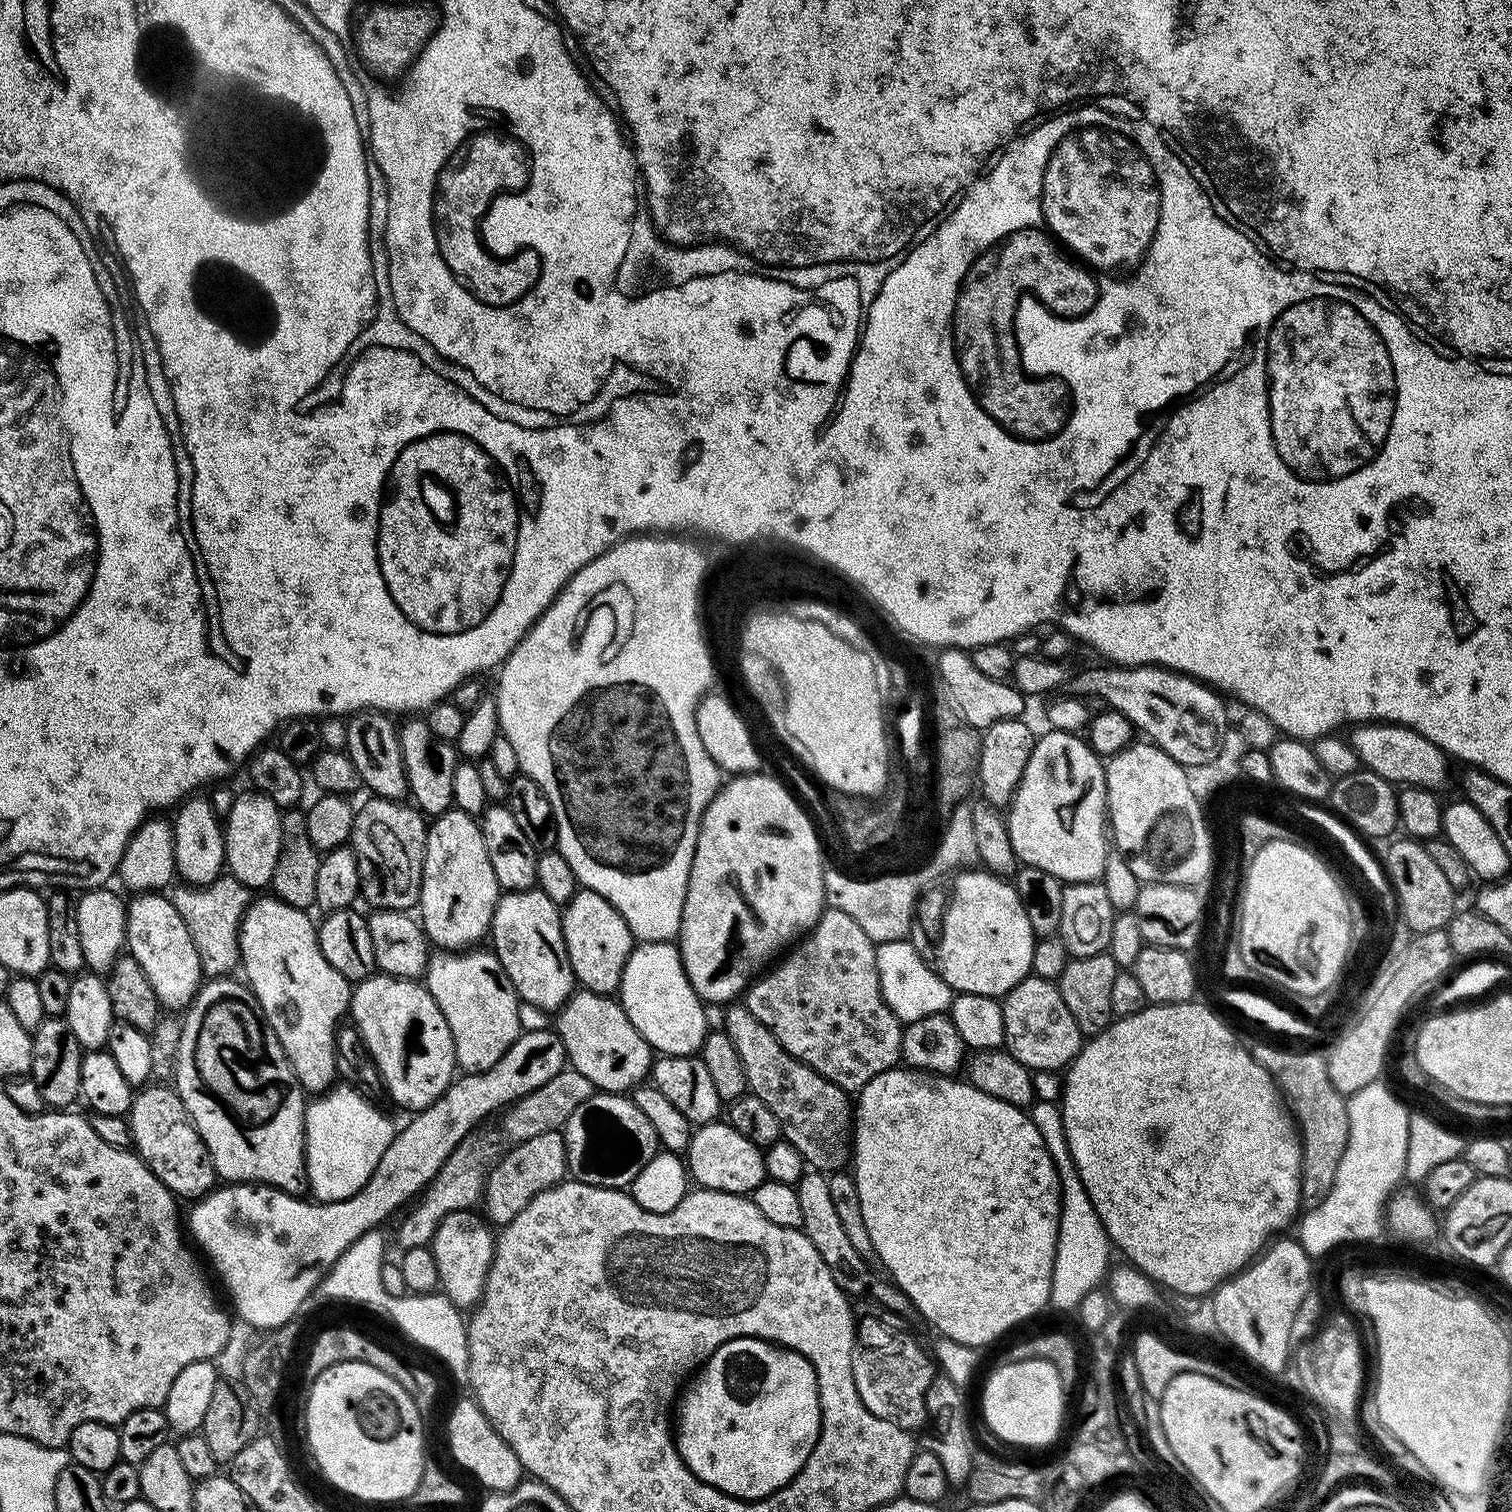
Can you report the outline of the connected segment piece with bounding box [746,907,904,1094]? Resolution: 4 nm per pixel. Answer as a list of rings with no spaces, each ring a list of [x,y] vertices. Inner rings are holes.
[[[825,907],[815,926],[787,953],[789,956],[773,972],[771,970],[765,971],[763,975],[753,980],[746,989],[746,1003],[750,1014],[754,1014],[754,1018],[758,1018],[758,1022],[762,1022],[762,1026],[766,1026],[766,1030],[770,1030],[770,1034],[774,1034],[774,1038],[778,1038],[781,1046],[791,1056],[798,1058],[803,1064],[810,1066],[815,1072],[822,1074],[827,1080],[834,1082],[849,1094],[860,1093],[874,1077],[897,1067],[902,1060],[900,1051],[902,1050],[904,1028],[902,1022],[894,1014],[894,1010],[890,1010],[890,1006],[886,1006],[886,1002],[882,998],[882,982],[876,961],[876,950],[877,945],[873,944],[870,938],[866,938],[862,926],[858,926],[858,922],[854,922],[854,918],[850,918],[850,914],[842,914],[842,910]]]

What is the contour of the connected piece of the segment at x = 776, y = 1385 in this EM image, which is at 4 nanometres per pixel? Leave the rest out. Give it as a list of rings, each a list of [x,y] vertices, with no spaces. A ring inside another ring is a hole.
[[[739,1336],[736,1340],[726,1342],[704,1363],[695,1373],[691,1383],[683,1389],[678,1400],[678,1411],[674,1416],[674,1432],[676,1449],[679,1450],[680,1457],[699,1480],[714,1486],[727,1496],[737,1496],[739,1500],[766,1498],[778,1491],[779,1488],[786,1487],[800,1473],[806,1458],[810,1458],[810,1454],[820,1437],[820,1395],[818,1394],[818,1382],[816,1381],[814,1366],[802,1354],[798,1354],[790,1348],[777,1346],[767,1340],[757,1340],[755,1336]]]

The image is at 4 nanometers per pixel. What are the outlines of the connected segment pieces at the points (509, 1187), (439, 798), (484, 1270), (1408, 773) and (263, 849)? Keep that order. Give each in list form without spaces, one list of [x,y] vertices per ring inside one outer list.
[[[563,1131],[537,1134],[534,1138],[526,1138],[526,1142],[511,1145],[507,1150],[509,1152],[490,1168],[484,1182],[483,1215],[492,1226],[503,1226],[518,1218],[518,1214],[530,1206],[537,1192],[552,1188],[569,1175]]]
[[[425,719],[405,720],[408,721],[401,723],[398,731],[408,791],[417,808],[427,817],[435,818],[447,812],[453,805],[453,772],[458,763],[458,754],[449,741],[441,741],[435,737]]]
[[[472,1210],[450,1214],[438,1226],[430,1245],[434,1262],[438,1266],[439,1291],[461,1310],[471,1310],[480,1303],[496,1249],[493,1229],[479,1215],[476,1217],[476,1214]]]
[[[1369,722],[1357,724],[1351,729],[1350,743],[1360,758],[1361,765],[1367,771],[1380,775],[1393,786],[1411,786],[1441,790],[1448,784],[1452,772],[1448,769],[1450,757],[1448,753],[1438,747],[1430,738],[1422,738],[1418,730],[1407,728],[1401,724],[1385,724],[1383,722]]]
[[[247,790],[237,795],[236,801],[223,821],[225,840],[225,865],[227,871],[249,890],[267,889],[272,882],[274,866],[278,866],[278,854],[282,842],[281,809],[269,796]]]

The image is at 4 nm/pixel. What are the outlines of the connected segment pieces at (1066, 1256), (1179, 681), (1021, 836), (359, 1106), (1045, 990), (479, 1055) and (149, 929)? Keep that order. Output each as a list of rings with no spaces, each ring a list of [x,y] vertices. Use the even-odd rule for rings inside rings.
[[[1036,1100],[1031,1105],[1030,1115],[1034,1126],[1038,1126],[1038,1134],[1042,1134],[1042,1142],[1046,1142],[1046,1150],[1050,1150],[1050,1158],[1058,1170],[1060,1179],[1060,1221],[1054,1254],[1054,1274],[1050,1286],[1050,1304],[1053,1309],[1056,1307],[1068,1312],[1072,1308],[1073,1311],[1079,1309],[1086,1294],[1097,1291],[1105,1283],[1110,1265],[1113,1263],[1111,1260],[1114,1245],[1109,1240],[1106,1226],[1102,1226],[1102,1218],[1098,1218],[1098,1210],[1094,1210],[1094,1202],[1090,1202],[1090,1194],[1086,1194],[1082,1178],[1074,1166],[1074,1158],[1066,1142],[1064,1116],[1060,1113],[1060,1104]]]
[[[1102,665],[1073,673],[1062,686],[1063,691],[1076,699],[1102,698],[1109,709],[1120,712],[1133,727],[1142,730],[1157,748],[1184,767],[1208,764],[1219,755],[1225,732],[1230,727],[1225,710],[1225,699],[1203,681],[1180,672],[1172,672],[1156,665]]]
[[[1051,730],[1045,733],[1037,739],[1012,802],[1006,808],[1010,844],[1021,865],[1046,870],[1046,874],[1054,874],[1064,884],[1100,880],[1110,855],[1110,832],[1106,827],[1108,791],[1104,781],[1105,765],[1101,757],[1093,752],[1092,745],[1079,735]]]
[[[347,1082],[337,1083],[313,1100],[316,1101],[313,1104],[311,1101],[304,1109],[304,1171],[308,1173],[307,1187],[310,1192],[312,1188],[311,1195],[317,1201],[333,1204],[335,1200],[350,1198],[366,1186],[370,1174],[374,1174],[374,1166],[378,1166],[382,1154],[386,1154],[386,1146],[390,1146],[394,1127],[386,1113],[379,1112],[365,1093]]]
[[[1029,974],[1025,980],[1018,982],[1018,986],[1014,986],[1004,995],[1002,1003],[1002,1018],[1006,1022],[1004,1048],[1014,1058],[1018,1058],[1022,1066],[1026,1066],[1033,1073],[1059,1073],[1067,1069],[1080,1053],[1082,1037],[1078,1030],[1078,1022],[1074,1022],[1066,1002],[1062,1002],[1059,987],[1053,981]]]
[[[448,950],[437,951],[428,957],[426,973],[428,993],[438,1002],[438,1010],[442,1010],[450,1026],[456,1062],[465,1073],[490,1070],[522,1031],[522,1001],[502,962],[491,950],[476,951],[480,950],[460,950],[455,954]]]
[[[145,892],[143,894],[136,894],[127,901],[126,907],[128,910],[128,917],[126,918],[126,948],[131,956],[138,962],[138,966],[142,966],[146,978],[150,978],[150,986],[154,986],[154,994],[160,999],[161,1005],[168,1010],[176,1010],[172,1008],[180,1008],[179,1010],[187,1009],[188,1005],[196,998],[197,992],[200,990],[202,983],[202,973],[200,971],[200,963],[198,962],[198,950],[194,950],[194,942],[190,938],[190,930],[186,930],[186,922],[182,922],[182,914],[178,914],[178,910],[174,910],[171,899],[167,895],[160,892]]]

